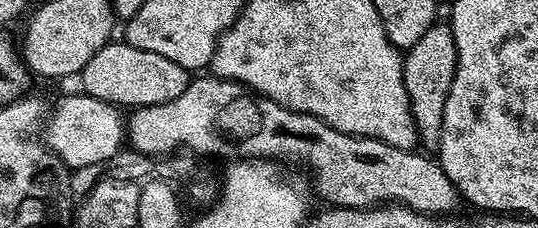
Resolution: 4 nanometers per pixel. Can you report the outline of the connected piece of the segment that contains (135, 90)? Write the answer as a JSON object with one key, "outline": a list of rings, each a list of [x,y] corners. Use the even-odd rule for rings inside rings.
{"outline":[[[110,40],[106,46],[99,48],[99,52],[95,52],[95,56],[91,56],[91,60],[87,60],[87,64],[81,69],[79,81],[81,81],[80,89],[84,93],[104,102],[111,102],[118,108],[126,108],[125,106],[136,108],[167,104],[175,100],[175,96],[183,96],[183,92],[187,92],[189,87],[191,74],[179,64],[175,64],[175,60],[167,60],[167,56],[159,56],[159,52],[143,52],[143,48],[130,46],[124,40]]]}

